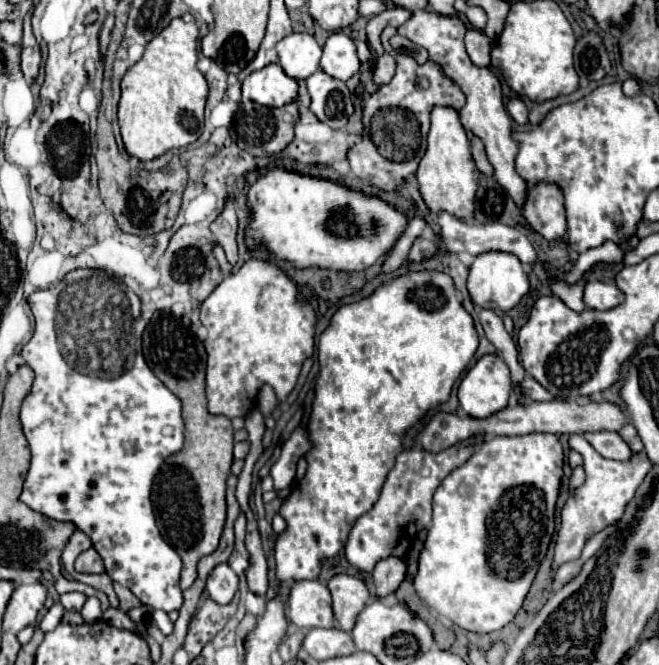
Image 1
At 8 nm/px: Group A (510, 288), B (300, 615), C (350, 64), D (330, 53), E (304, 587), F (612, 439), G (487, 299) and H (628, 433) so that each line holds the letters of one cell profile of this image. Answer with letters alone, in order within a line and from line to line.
A G
B E
C D
F
H

